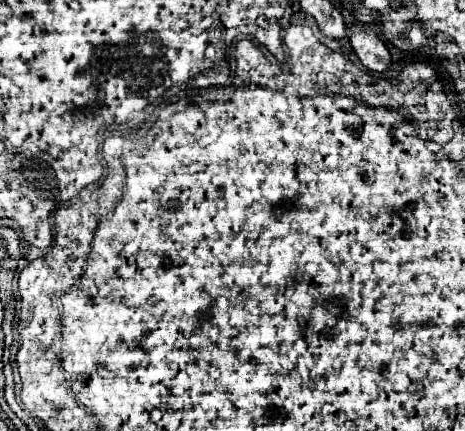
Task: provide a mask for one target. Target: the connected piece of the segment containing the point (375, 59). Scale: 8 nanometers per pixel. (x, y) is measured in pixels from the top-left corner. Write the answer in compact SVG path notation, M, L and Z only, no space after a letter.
M354 32L350 44L368 70L386 72L390 68L390 52L374 32Z

